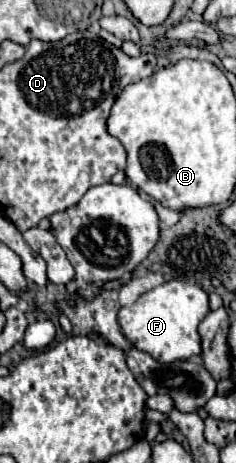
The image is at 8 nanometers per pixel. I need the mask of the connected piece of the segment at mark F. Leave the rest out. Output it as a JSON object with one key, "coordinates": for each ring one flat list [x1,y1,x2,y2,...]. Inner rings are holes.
{"coordinates":[[169,280,161,286,145,292,139,300,131,306,119,310,119,324,129,338,129,342,147,354,151,354,157,362,169,364,177,360,189,360,203,352,201,336,197,332,199,322,209,312,209,296,199,284,183,282,183,280]]}

